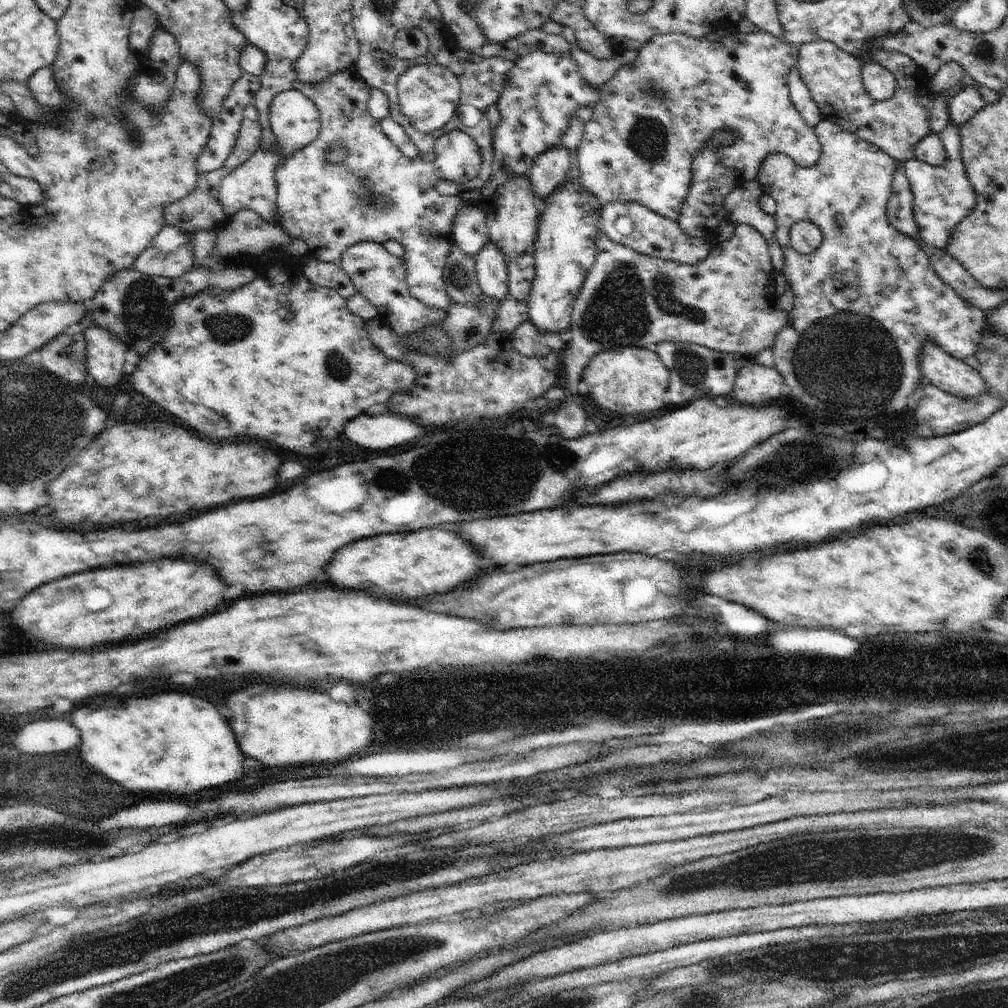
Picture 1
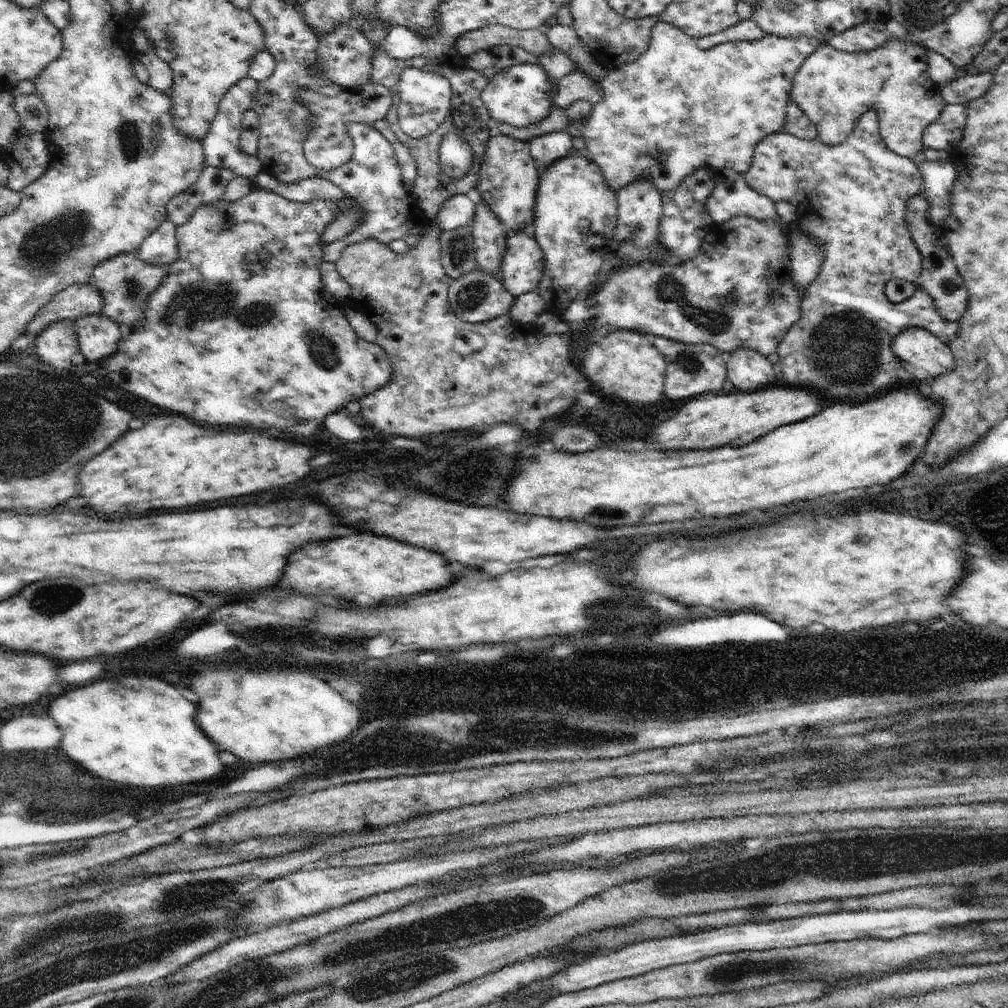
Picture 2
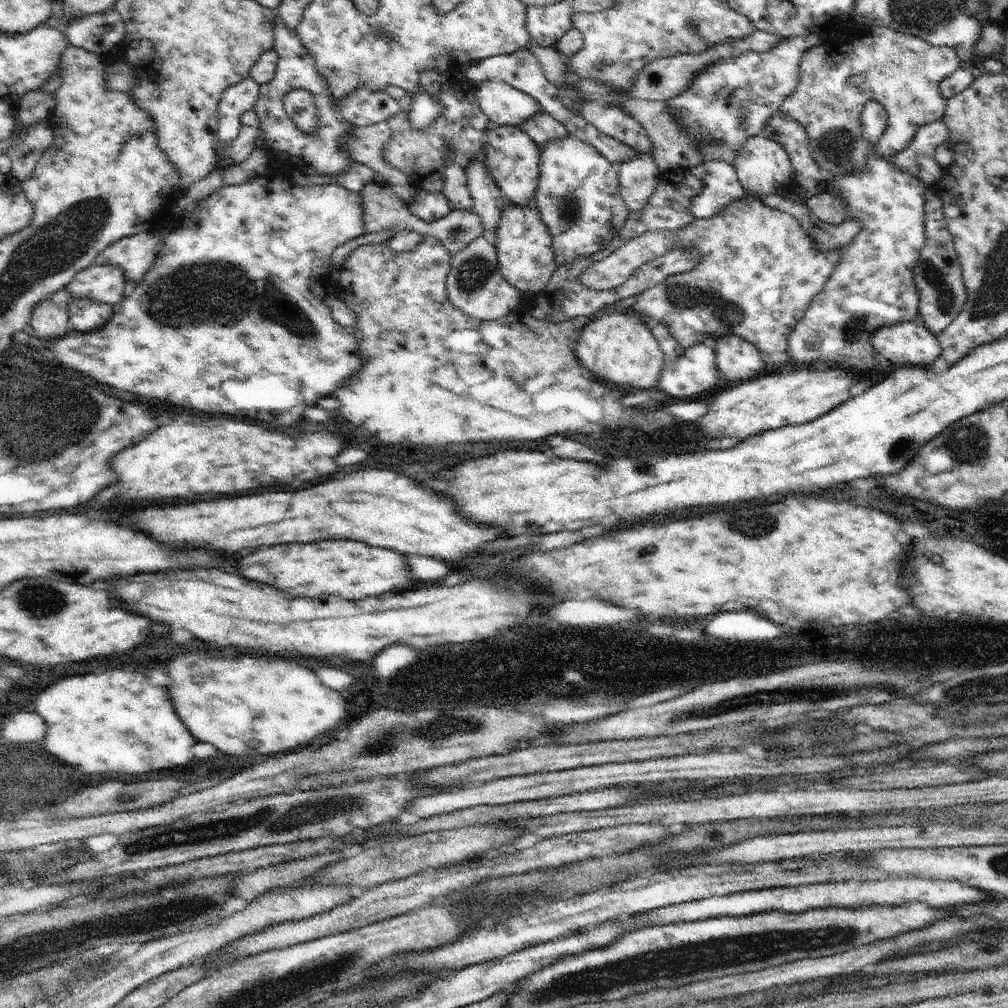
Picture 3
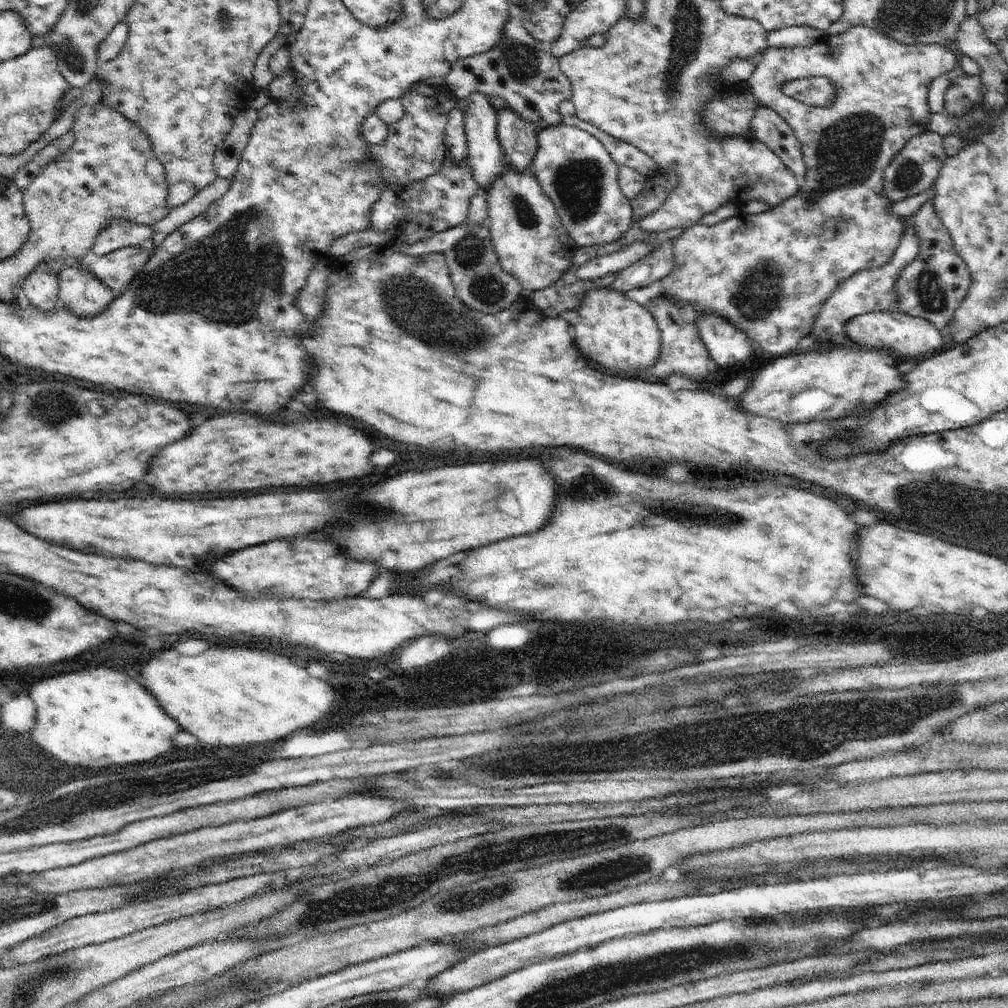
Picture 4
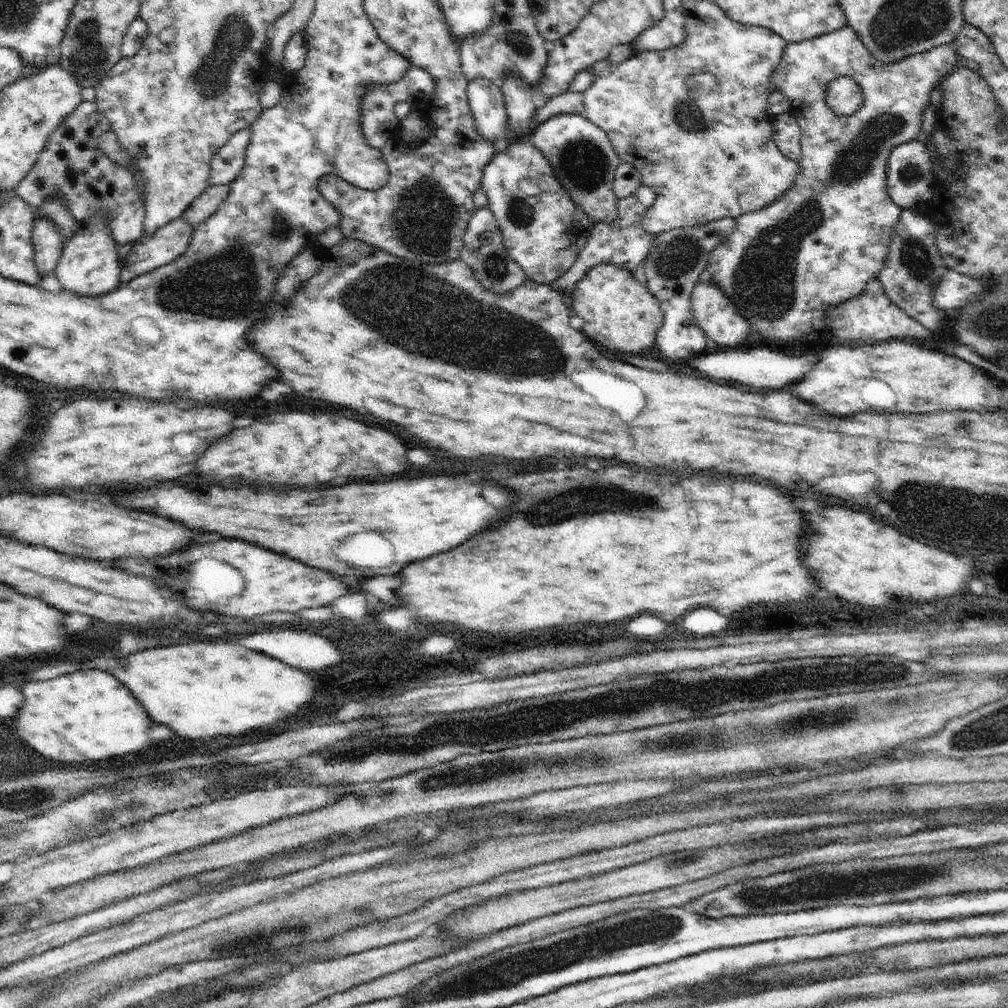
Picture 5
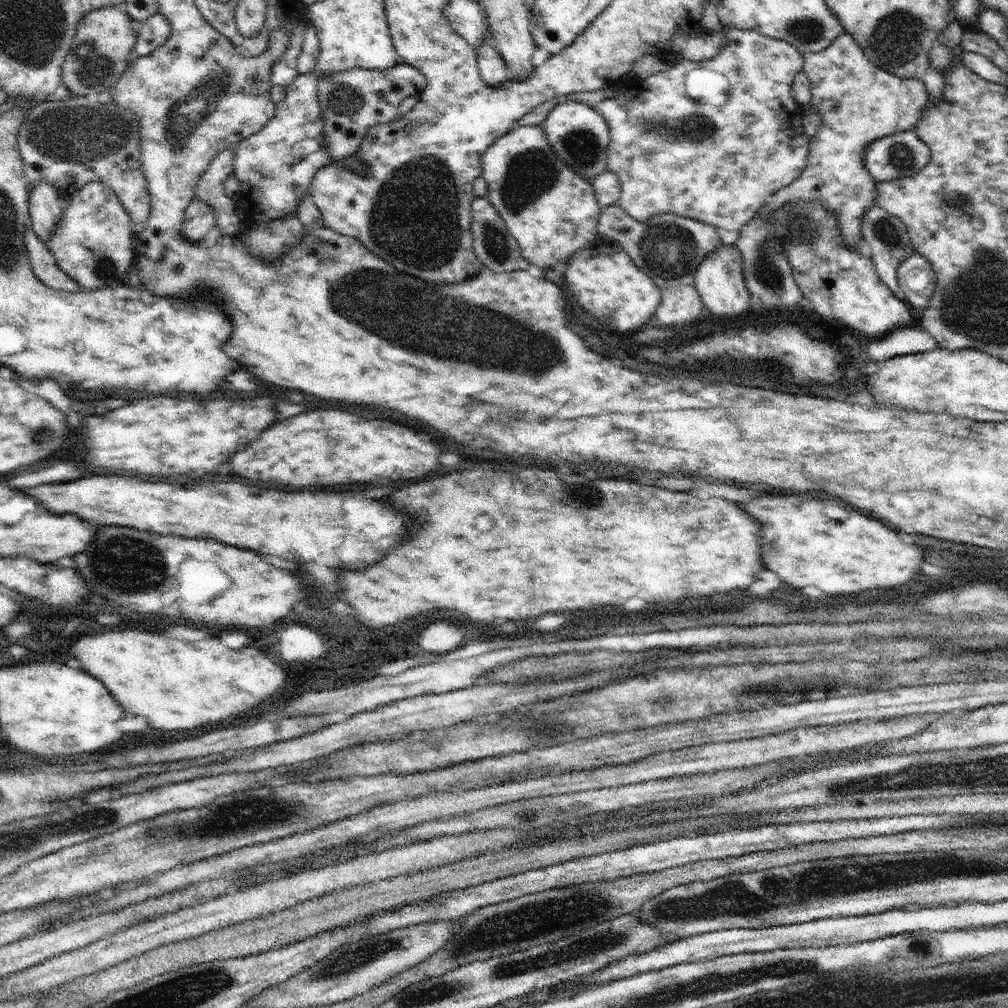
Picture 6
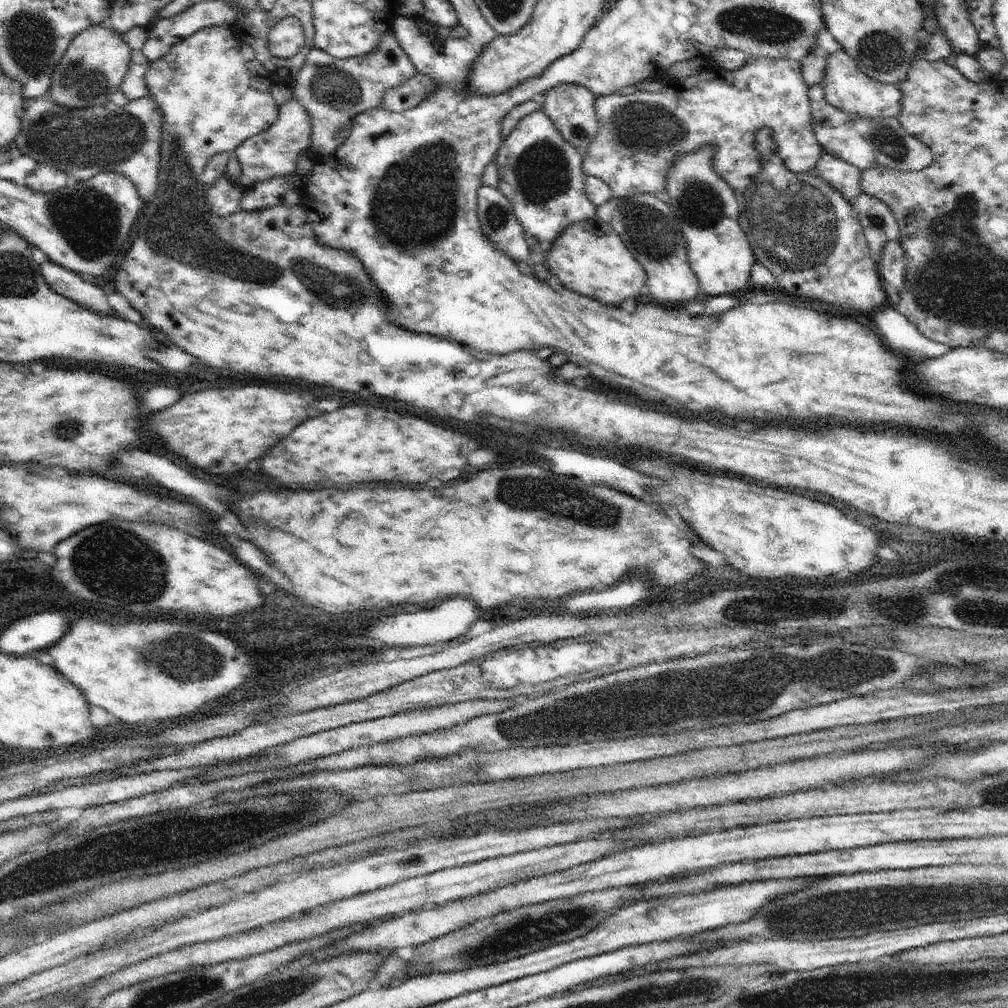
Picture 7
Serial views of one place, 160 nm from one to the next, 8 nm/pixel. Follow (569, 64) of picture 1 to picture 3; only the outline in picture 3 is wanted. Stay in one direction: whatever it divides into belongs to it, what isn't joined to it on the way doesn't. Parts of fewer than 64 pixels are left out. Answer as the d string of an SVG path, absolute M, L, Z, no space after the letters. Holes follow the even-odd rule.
M484 81L479 83L475 91L475 97L482 112L486 114L489 120L496 122L499 126L512 125L520 127L527 118L537 115L537 112L542 109L533 96L502 81Z

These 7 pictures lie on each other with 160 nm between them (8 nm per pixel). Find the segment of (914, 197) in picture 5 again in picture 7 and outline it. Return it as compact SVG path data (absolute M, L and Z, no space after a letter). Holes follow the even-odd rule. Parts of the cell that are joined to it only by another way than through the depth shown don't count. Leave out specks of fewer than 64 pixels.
M821 83L808 87L812 126L818 144L828 154L842 159L858 170L886 167L895 171L918 172L932 160L929 147L908 134L896 117L874 117L855 115L836 108L825 99Z

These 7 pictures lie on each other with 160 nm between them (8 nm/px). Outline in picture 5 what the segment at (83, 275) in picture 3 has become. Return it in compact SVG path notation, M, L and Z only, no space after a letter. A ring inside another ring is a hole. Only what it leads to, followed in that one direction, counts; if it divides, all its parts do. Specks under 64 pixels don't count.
M180 215L175 218L172 222L166 224L154 233L149 239L145 237L141 238L139 241L139 246L135 252L132 252L130 256L125 253L122 255L121 261L124 264L127 263L130 269L136 273L136 275L144 275L149 273L158 267L164 266L173 260L176 260L186 249L190 246L190 241L194 236L196 227L198 225L192 224L184 215Z

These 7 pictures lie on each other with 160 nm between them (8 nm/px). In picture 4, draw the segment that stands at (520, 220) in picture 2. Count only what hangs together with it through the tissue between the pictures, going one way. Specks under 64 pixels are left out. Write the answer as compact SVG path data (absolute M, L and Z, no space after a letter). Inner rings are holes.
M509 105L498 111L498 118L497 133L509 162L508 168L520 172L529 169L538 148L536 126Z

